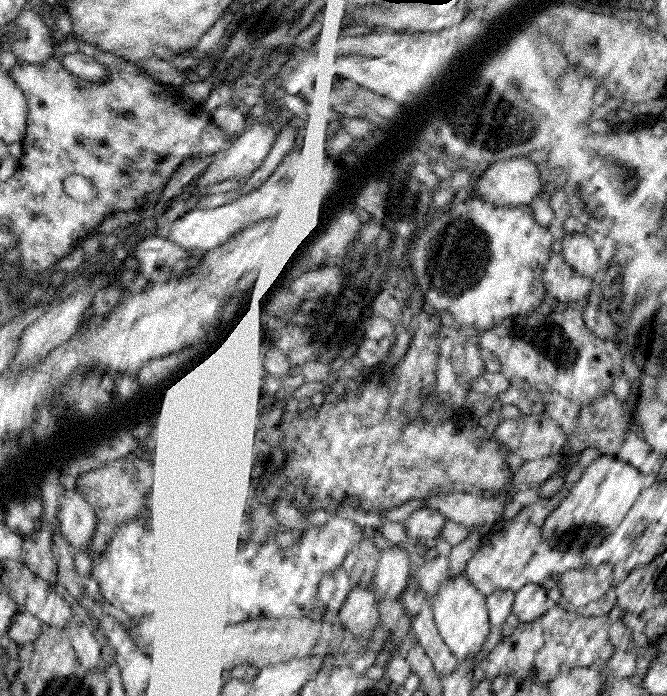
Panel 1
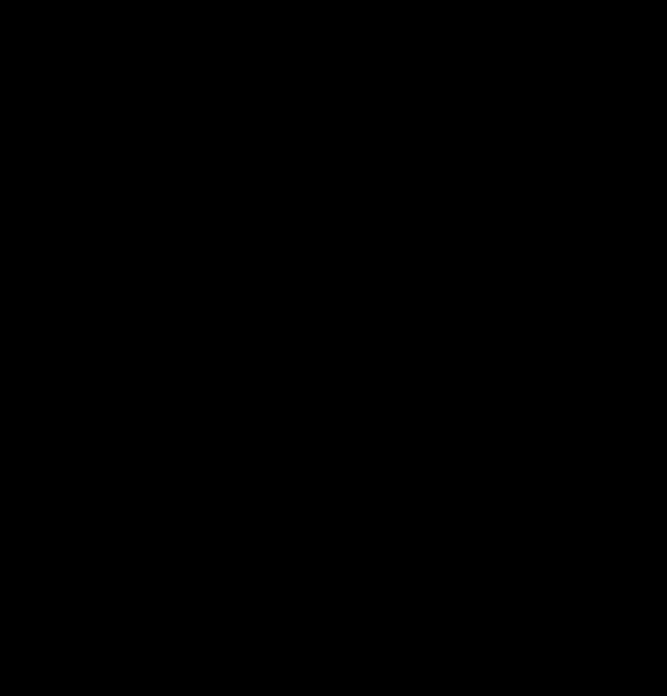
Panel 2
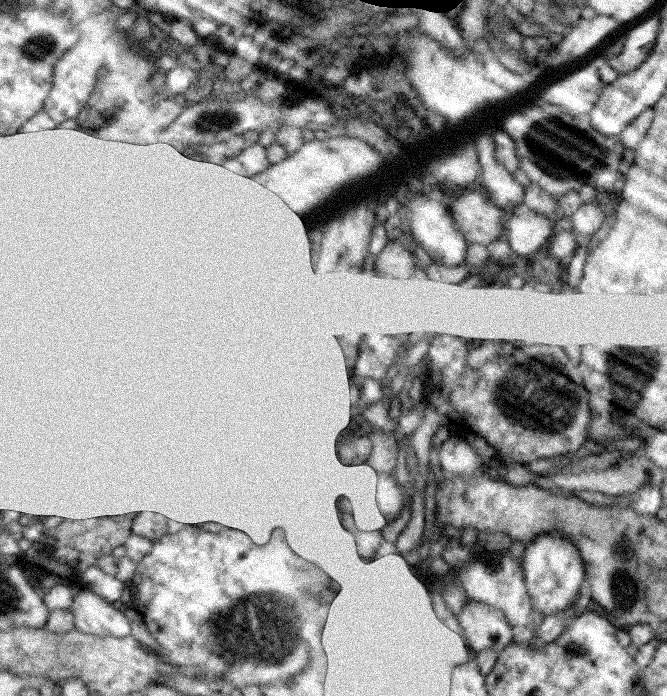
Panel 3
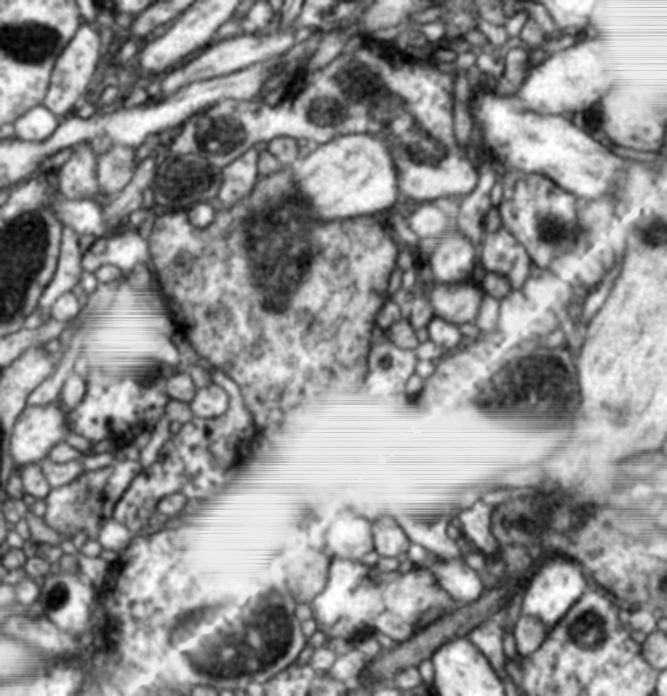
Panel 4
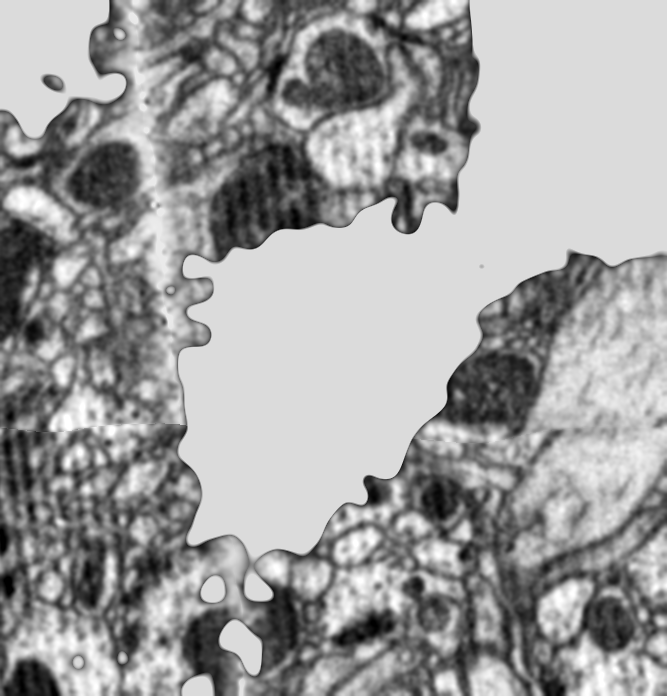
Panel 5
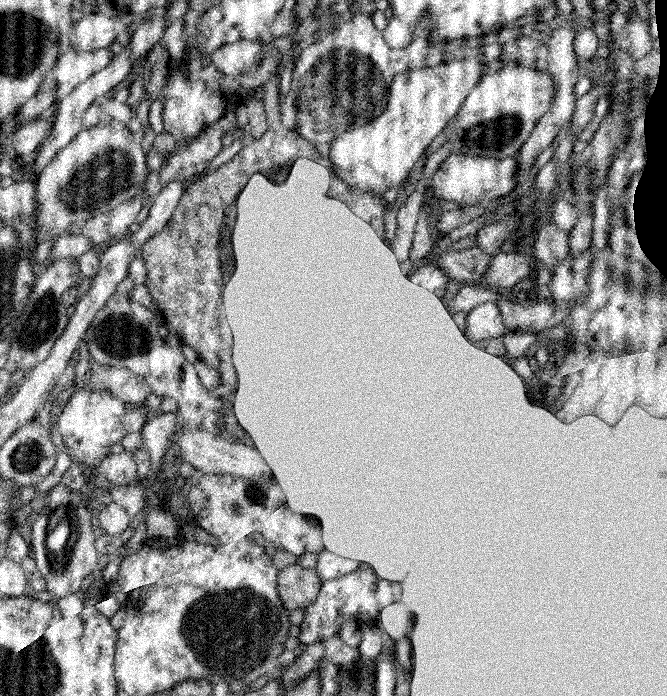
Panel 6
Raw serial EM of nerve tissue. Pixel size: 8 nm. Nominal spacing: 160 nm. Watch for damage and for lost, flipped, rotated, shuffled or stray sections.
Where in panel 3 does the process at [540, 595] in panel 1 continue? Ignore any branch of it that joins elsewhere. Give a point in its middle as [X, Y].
[488, 628]

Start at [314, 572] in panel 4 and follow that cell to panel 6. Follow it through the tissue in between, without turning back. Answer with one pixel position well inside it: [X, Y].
[300, 587]

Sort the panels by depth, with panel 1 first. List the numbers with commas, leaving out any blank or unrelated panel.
1, 3, 4, 5, 6

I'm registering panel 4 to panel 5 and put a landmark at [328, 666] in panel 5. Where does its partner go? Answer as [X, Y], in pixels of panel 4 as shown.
[315, 671]

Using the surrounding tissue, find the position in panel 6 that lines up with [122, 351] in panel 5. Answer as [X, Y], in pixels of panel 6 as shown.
[126, 346]

